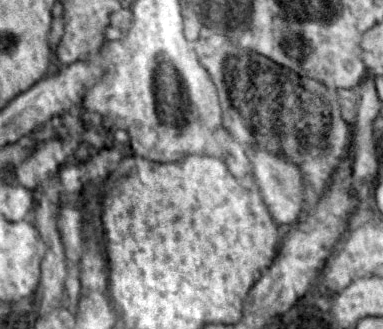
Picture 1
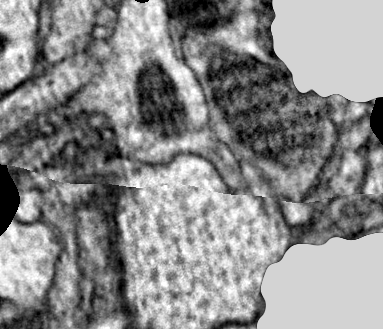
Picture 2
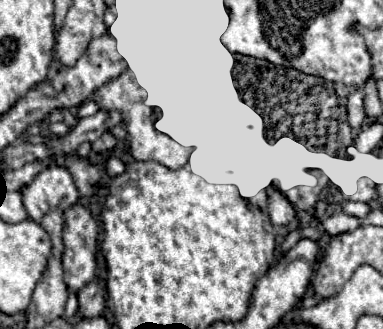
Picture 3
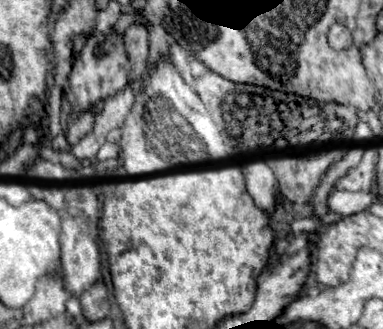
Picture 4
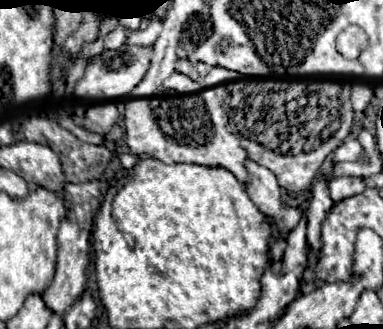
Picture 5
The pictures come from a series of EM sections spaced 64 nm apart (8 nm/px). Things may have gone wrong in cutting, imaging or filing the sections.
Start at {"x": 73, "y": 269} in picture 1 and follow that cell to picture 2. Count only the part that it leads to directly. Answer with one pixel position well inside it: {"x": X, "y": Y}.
{"x": 87, "y": 291}

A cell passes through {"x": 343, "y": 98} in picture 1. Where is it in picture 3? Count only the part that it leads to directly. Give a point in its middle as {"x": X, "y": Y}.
{"x": 357, "y": 106}

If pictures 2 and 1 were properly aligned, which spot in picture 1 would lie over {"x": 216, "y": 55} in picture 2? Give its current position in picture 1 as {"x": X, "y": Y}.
{"x": 230, "y": 56}

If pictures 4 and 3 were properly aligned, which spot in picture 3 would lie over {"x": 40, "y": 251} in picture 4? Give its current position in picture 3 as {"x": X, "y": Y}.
{"x": 36, "y": 267}

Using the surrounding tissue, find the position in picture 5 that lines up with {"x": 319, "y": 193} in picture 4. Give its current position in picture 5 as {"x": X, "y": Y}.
{"x": 320, "y": 178}

